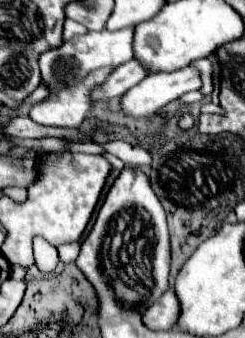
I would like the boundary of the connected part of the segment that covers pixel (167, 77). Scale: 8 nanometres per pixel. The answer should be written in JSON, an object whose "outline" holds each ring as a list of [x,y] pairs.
{"outline":[[[192,66],[176,72],[148,74],[138,86],[130,88],[122,96],[120,108],[128,118],[134,120],[148,118],[160,112],[168,102],[176,100],[184,92],[198,88],[200,88],[200,76]]]}

